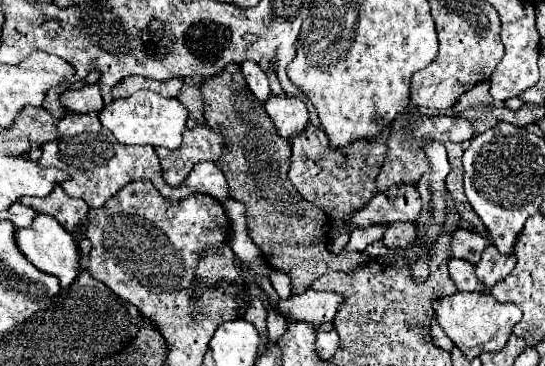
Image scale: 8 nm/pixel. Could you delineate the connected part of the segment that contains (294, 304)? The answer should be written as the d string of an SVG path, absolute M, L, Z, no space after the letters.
M307 290L305 294L291 296L289 300L279 302L279 310L283 310L289 320L301 320L301 322L319 326L323 322L333 320L333 316L343 300L345 300L345 296L341 296L337 292Z

